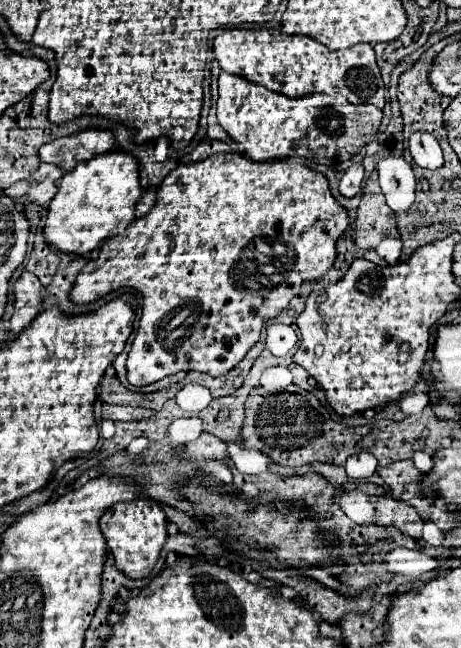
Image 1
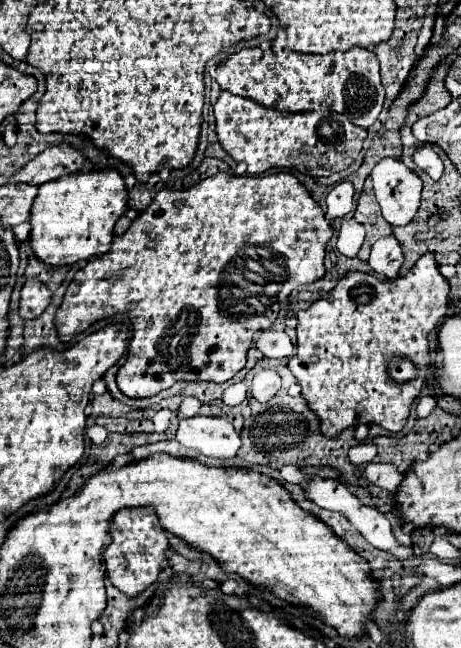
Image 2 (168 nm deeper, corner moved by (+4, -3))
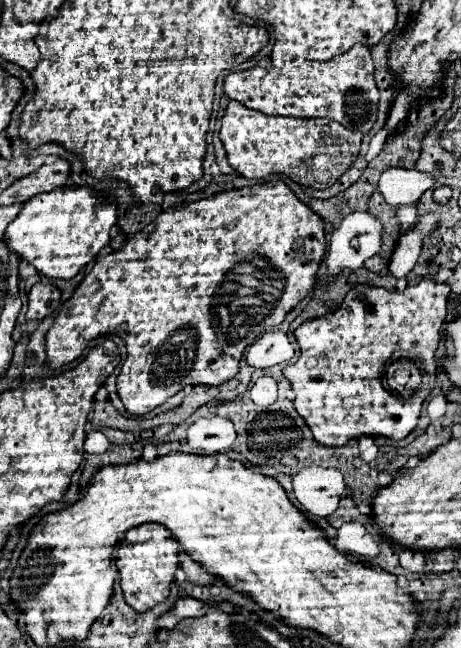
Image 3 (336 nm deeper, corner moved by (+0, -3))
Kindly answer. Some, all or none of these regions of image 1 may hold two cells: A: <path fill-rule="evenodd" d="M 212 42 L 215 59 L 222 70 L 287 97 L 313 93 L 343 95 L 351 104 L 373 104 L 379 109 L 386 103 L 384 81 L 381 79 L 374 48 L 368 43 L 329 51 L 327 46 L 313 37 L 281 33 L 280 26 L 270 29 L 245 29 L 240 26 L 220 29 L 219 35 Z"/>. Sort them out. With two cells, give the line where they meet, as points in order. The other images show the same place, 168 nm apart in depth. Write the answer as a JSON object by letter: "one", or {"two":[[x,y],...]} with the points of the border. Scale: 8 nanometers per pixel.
{"A":"one"}

